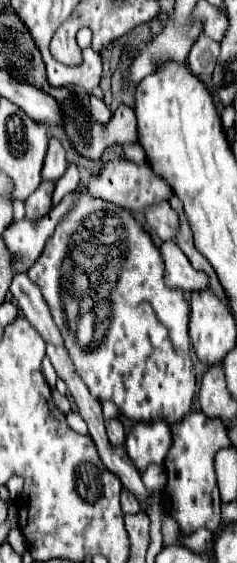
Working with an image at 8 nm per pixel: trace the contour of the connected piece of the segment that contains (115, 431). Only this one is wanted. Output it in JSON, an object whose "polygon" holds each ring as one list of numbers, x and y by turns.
{"polygon":[[110,419,106,421,106,435,108,435,108,441,112,445,124,445,126,441,126,433,124,433,124,425,120,419]]}

